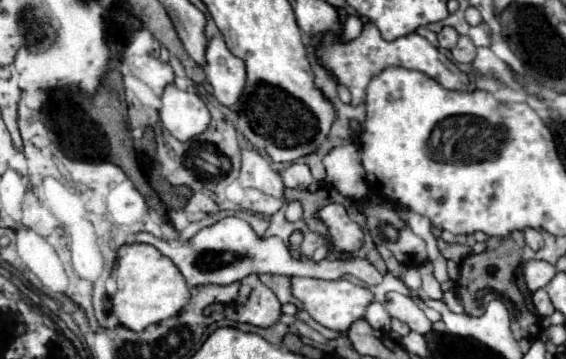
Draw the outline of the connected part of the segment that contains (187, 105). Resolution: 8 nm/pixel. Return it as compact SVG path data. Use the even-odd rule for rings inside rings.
M168 84L162 92L160 120L174 138L186 142L208 128L210 112L198 94Z

